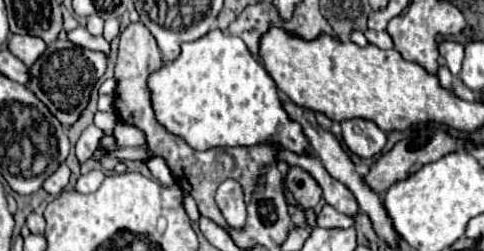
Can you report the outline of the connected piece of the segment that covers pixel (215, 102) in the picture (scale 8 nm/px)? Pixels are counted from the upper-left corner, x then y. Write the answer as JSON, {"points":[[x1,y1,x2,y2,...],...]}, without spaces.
{"points":[[213,29,197,41,183,43,181,55,153,71,147,85,155,119,197,151,275,141,287,151,311,153,301,127,281,107,275,81,239,37]]}

